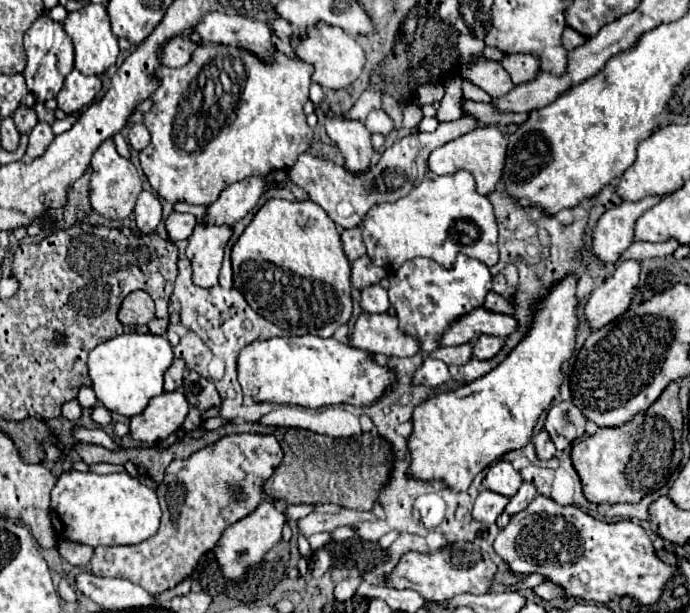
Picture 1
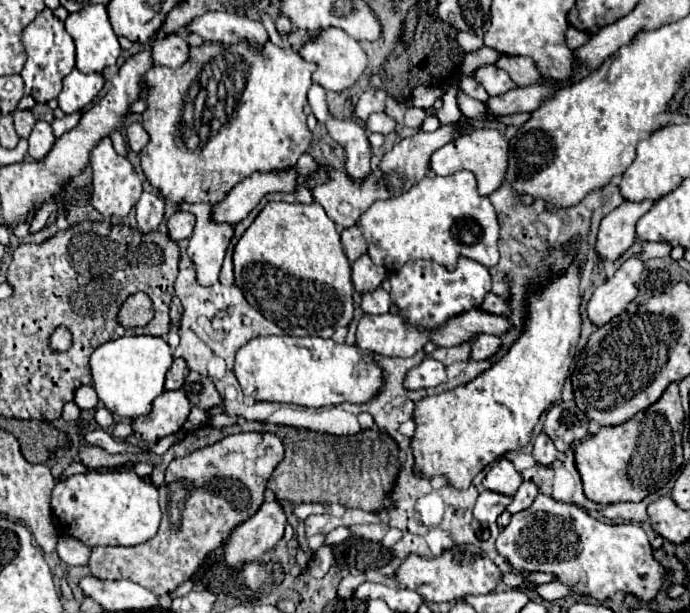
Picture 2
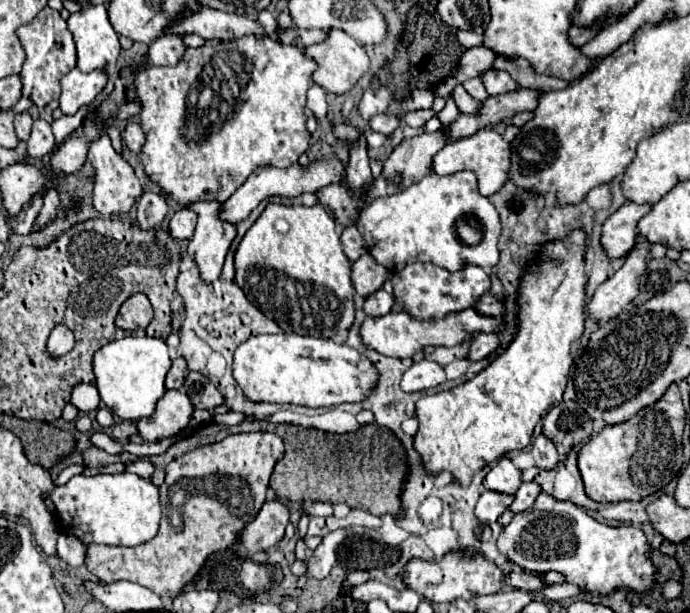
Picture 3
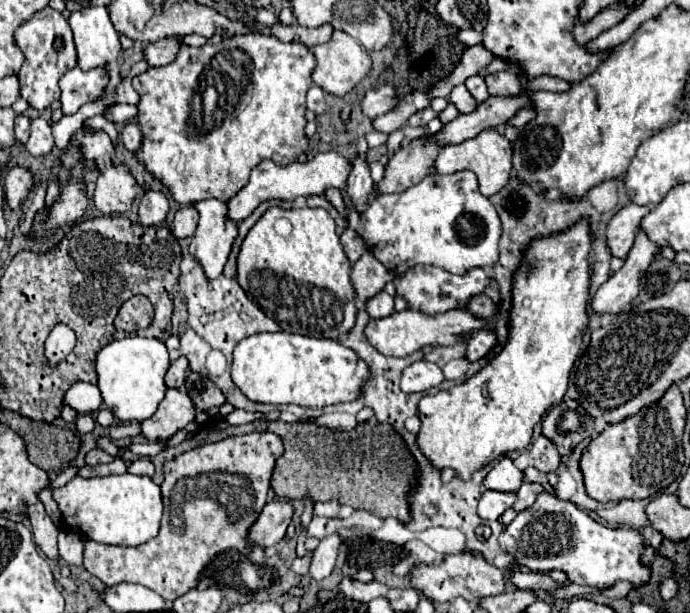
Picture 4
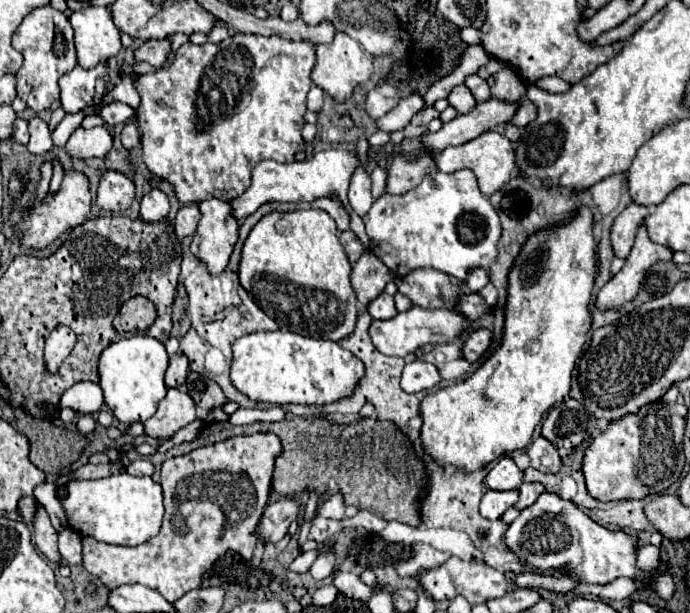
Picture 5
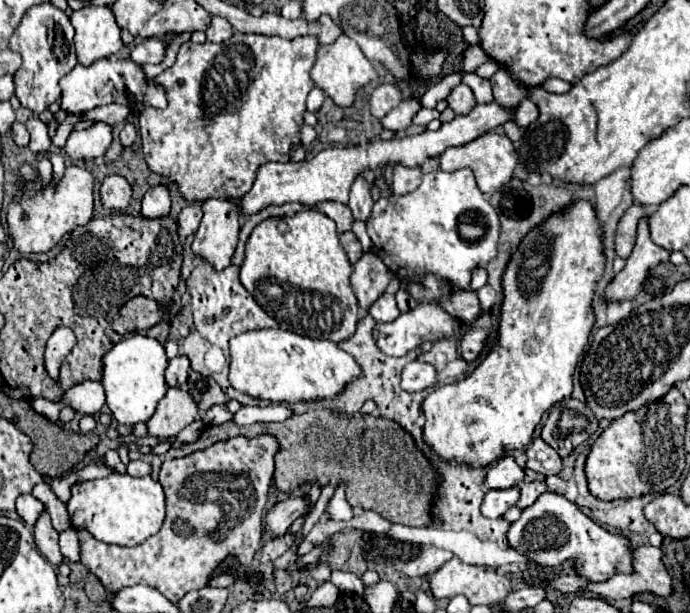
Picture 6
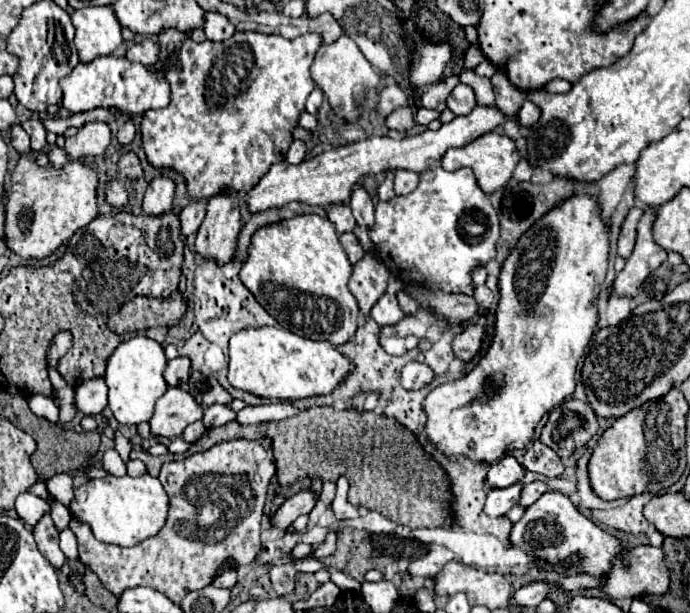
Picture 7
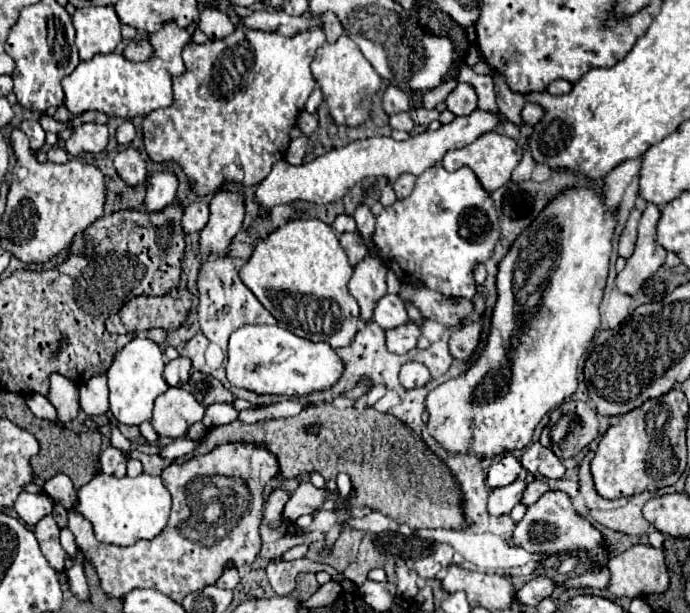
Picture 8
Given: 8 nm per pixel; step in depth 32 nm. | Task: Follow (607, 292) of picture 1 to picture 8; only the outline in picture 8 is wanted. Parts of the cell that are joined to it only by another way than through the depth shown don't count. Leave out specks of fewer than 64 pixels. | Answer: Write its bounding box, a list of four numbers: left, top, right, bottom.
[616,204,666,296]

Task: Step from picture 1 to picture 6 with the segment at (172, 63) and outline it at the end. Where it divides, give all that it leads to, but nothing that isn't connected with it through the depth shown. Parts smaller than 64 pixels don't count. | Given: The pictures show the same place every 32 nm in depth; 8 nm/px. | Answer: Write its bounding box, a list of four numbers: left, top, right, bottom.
[132,38,166,64]

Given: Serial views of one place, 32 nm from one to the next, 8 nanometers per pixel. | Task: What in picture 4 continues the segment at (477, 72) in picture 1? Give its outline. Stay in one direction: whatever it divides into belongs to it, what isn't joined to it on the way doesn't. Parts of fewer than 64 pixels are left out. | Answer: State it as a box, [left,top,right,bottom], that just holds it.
[458,30,524,96]

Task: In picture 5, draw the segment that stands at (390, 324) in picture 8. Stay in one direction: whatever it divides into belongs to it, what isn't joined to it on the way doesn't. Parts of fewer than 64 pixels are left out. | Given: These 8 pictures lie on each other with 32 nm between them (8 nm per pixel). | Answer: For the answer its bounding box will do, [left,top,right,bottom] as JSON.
[368,292,398,320]

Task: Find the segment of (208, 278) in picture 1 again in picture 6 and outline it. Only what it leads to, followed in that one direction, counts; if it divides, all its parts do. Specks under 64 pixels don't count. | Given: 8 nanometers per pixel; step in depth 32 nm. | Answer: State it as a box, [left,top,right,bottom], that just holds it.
[192,198,238,272]

